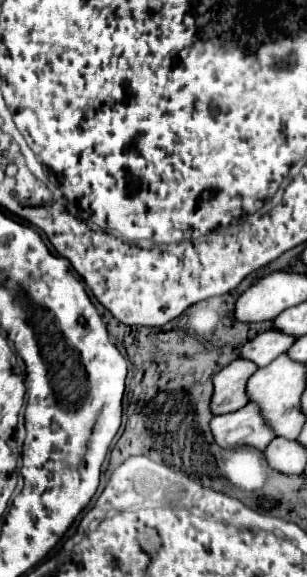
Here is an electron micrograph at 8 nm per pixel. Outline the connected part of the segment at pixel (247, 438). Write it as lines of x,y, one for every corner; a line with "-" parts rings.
253,402
231,414
215,416
211,420
211,432
221,448
237,448
247,444
265,450
267,442
275,438
275,434
271,434
271,426
263,422
263,414
259,414
259,408

